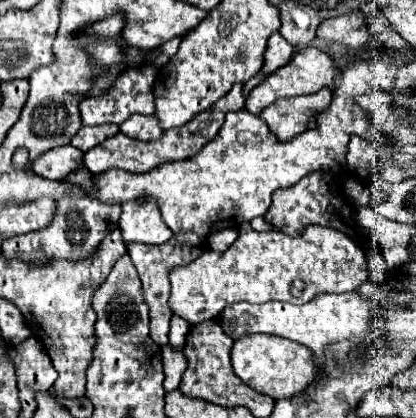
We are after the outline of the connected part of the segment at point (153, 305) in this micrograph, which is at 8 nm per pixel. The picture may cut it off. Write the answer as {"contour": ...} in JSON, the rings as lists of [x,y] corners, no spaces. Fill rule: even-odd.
{"contour":[[[177,234],[173,236],[169,242],[163,242],[159,246],[151,246],[151,244],[139,244],[139,242],[131,242],[127,246],[127,252],[139,272],[139,280],[141,280],[141,292],[143,292],[143,300],[149,306],[149,316],[151,316],[151,338],[163,346],[167,344],[167,332],[169,332],[169,320],[173,316],[173,312],[169,310],[167,298],[169,298],[169,270],[173,266],[179,264],[189,264],[191,260],[195,260],[197,256],[201,256],[207,250],[207,240],[199,238],[195,234]]]}

